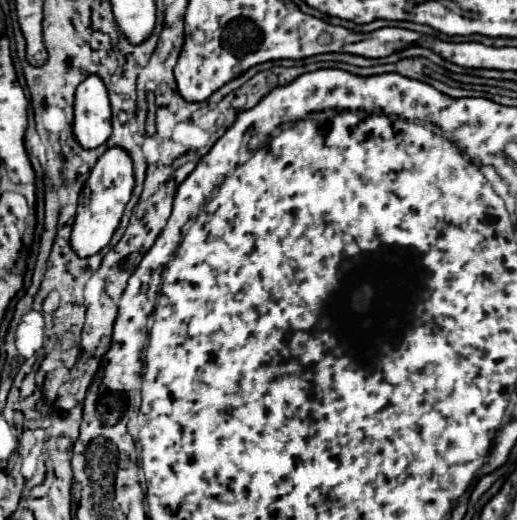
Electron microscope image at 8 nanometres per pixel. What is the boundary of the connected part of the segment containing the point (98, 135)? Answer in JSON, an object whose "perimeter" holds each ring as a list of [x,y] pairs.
{"perimeter":[[[88,76],[76,88],[72,124],[76,142],[84,150],[92,150],[104,144],[112,132],[110,116],[110,102],[104,82],[98,76]]]}

